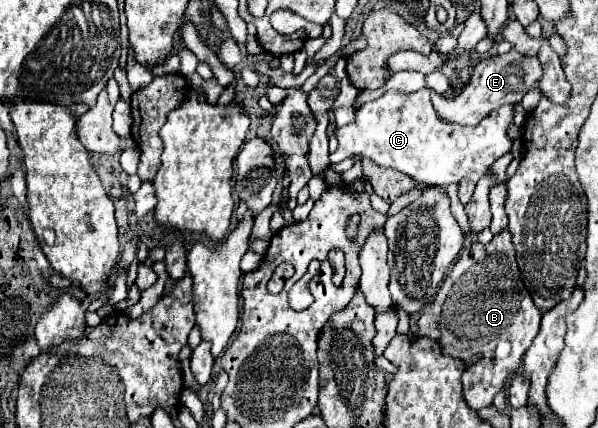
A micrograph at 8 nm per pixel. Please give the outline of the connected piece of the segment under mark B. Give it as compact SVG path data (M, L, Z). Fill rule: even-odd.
M503 231L493 237L489 245L473 243L469 249L463 249L457 263L453 265L447 279L443 279L435 301L427 305L417 321L417 337L429 337L441 345L443 355L461 359L465 363L463 371L463 397L471 409L481 409L493 405L493 397L509 387L511 375L517 373L527 347L539 333L541 311L535 307L529 291L523 285L523 279L515 261L515 247L511 243L509 231Z

